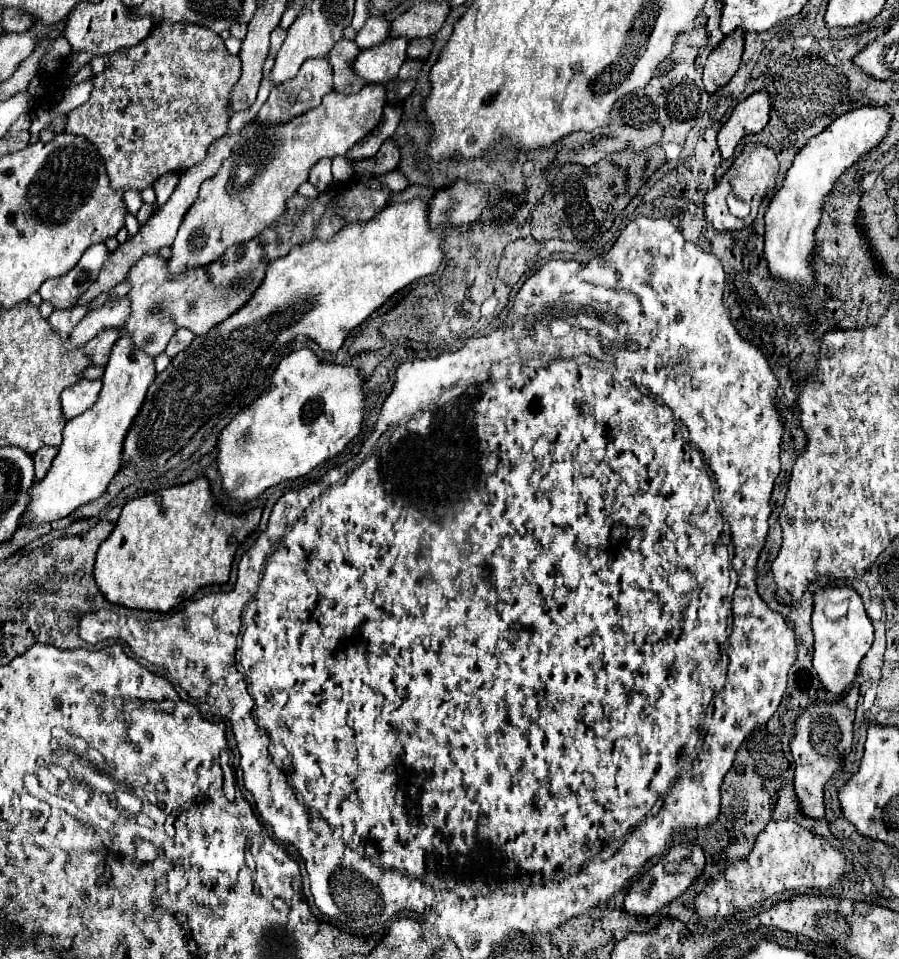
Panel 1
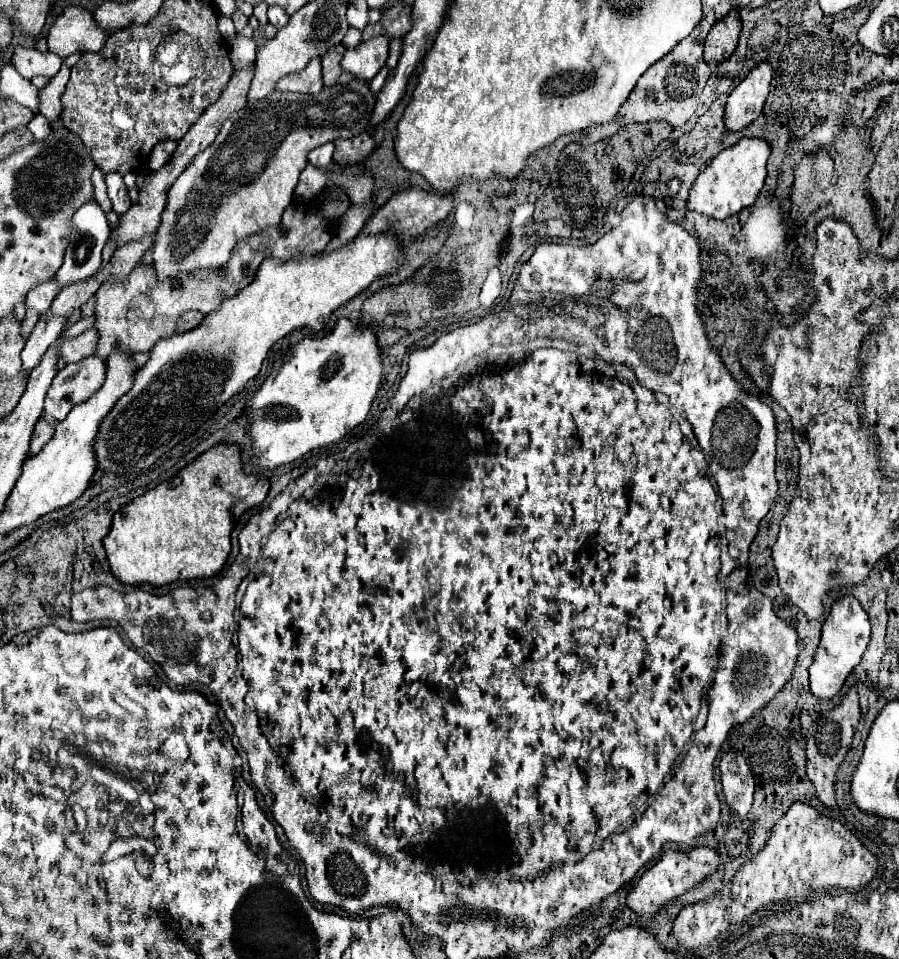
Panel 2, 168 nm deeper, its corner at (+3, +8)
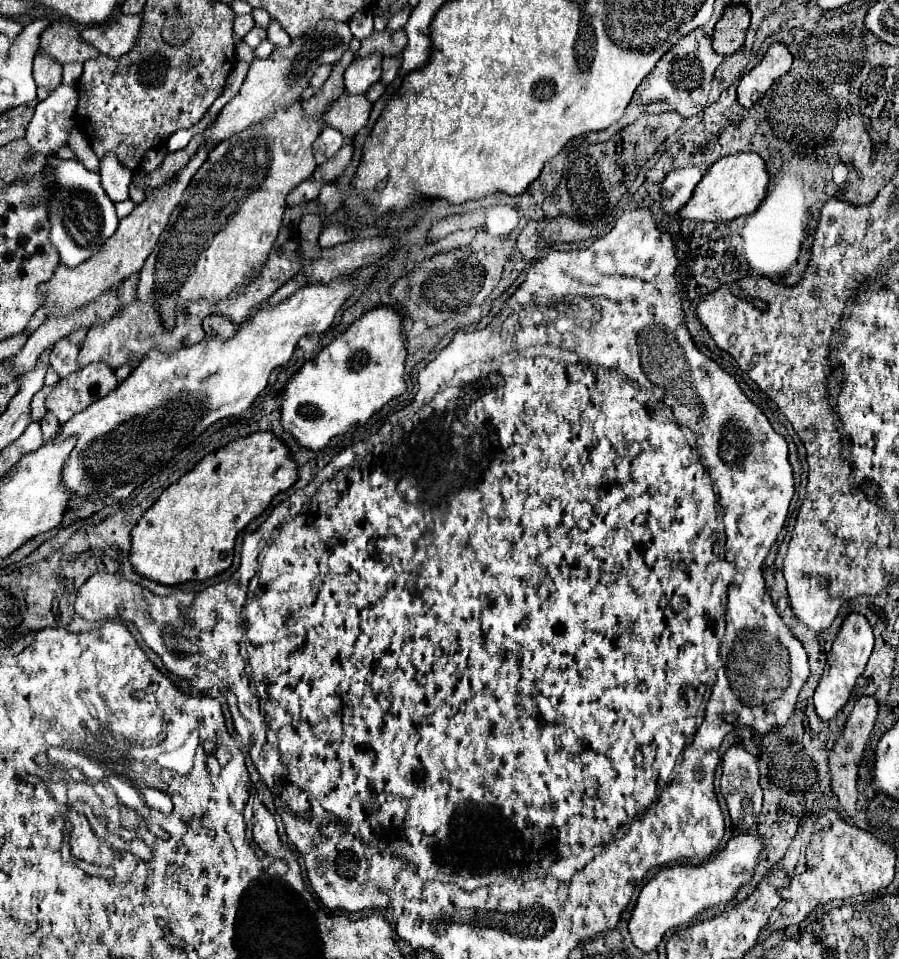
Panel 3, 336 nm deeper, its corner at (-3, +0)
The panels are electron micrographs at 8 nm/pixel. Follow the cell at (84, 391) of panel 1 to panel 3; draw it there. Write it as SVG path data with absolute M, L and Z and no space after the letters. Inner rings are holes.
M93 362L59 380L53 394L47 398L47 408L59 418L59 422L67 422L97 398L107 396L113 388L117 388L117 384L119 380L113 368L101 362Z

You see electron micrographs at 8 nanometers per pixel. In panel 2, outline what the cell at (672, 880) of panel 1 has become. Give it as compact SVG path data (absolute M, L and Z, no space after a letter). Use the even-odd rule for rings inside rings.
M699 846L699 848L693 848L689 852L667 850L653 868L643 872L643 876L639 878L635 888L627 894L627 906L643 918L655 916L661 906L665 906L667 902L679 898L691 886L703 882L709 874L713 874L717 870L717 866L719 866L719 858L717 858L715 850L711 850L711 848Z

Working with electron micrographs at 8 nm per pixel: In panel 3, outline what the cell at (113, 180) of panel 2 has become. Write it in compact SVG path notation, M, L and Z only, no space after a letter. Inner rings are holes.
M107 152L99 160L99 164L101 164L99 166L101 184L103 184L105 192L109 194L109 198L113 202L121 202L121 200L129 198L129 184L133 180L133 174L111 152Z

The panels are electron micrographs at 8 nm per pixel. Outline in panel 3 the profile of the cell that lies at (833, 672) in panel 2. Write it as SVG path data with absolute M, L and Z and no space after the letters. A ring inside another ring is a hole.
M855 612L849 614L845 618L835 642L833 642L823 678L821 678L821 682L815 690L815 710L817 710L817 716L821 720L833 720L835 714L847 704L857 678L865 670L865 664L871 656L871 650L873 650L873 630L871 630L867 618L861 616L861 614L855 614Z

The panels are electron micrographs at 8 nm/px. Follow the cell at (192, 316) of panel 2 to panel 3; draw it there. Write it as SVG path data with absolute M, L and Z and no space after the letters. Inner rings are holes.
M209 314L205 320L203 320L203 328L207 332L207 336L219 336L219 338L231 338L235 332L237 332L237 324L227 320L225 316L219 316L219 314Z

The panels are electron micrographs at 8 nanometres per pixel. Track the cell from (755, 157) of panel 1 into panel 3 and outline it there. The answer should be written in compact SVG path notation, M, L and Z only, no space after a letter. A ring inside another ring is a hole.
M739 152L733 156L725 156L717 160L717 164L709 168L709 172L705 172L701 182L695 186L689 202L679 210L679 216L699 222L727 222L739 216L753 214L757 204L761 204L767 194L767 184L769 174L759 154Z

